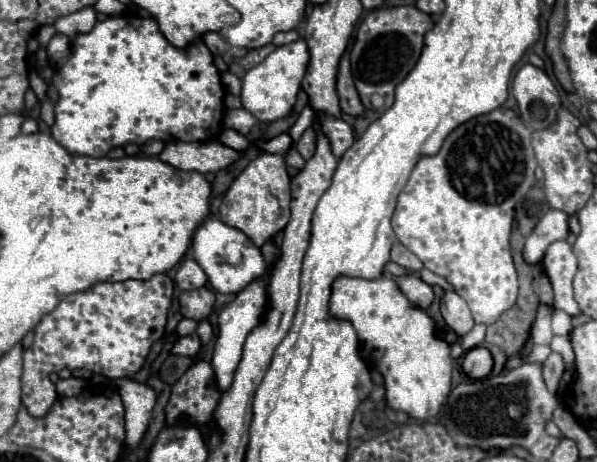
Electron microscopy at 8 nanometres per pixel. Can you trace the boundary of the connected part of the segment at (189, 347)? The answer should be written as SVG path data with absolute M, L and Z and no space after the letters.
M193 333L193 335L187 335L187 337L179 337L179 339L177 339L177 343L173 345L171 353L193 357L195 353L199 353L199 349L201 349L201 341L199 341L197 333Z

